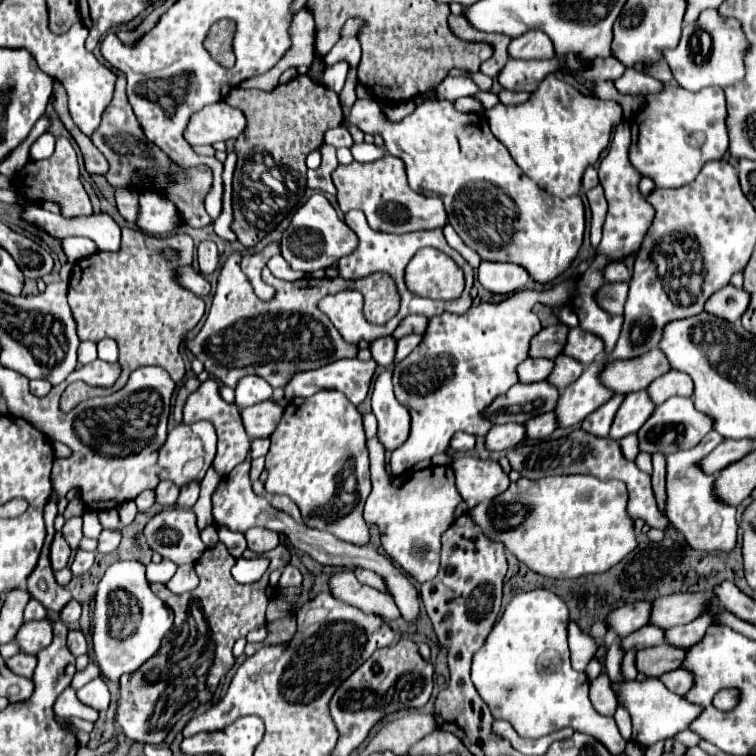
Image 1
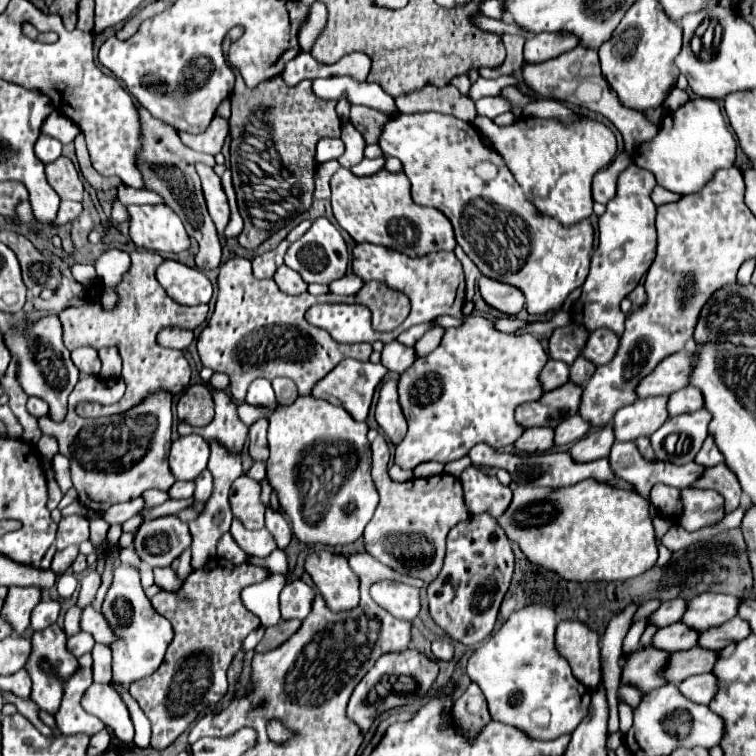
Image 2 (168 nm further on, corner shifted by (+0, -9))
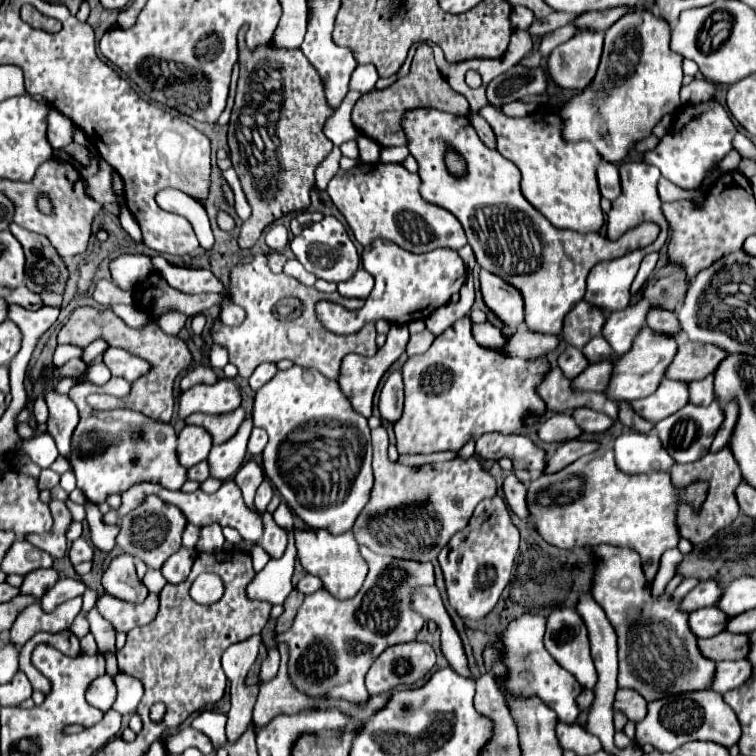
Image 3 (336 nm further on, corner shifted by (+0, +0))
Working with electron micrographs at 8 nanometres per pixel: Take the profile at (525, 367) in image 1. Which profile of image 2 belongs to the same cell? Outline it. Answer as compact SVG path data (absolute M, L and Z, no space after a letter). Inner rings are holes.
M549 359L547 365L543 367L543 389L551 391L569 381L569 365L563 361Z

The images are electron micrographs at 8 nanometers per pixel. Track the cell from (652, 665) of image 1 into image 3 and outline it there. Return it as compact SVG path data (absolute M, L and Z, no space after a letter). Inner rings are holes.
M721 632L719 636L713 636L713 638L707 638L707 640L699 640L699 650L703 652L703 656L707 656L713 662L719 662L719 660L741 660L741 658L747 656L749 644L747 644L747 636L745 634Z

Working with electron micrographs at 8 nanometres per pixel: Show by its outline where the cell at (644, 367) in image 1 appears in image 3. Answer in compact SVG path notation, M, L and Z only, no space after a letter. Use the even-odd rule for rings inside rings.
M681 342L675 354L675 360L667 368L669 380L693 382L703 380L711 374L719 362L727 356L725 350L713 344L697 344L697 342Z

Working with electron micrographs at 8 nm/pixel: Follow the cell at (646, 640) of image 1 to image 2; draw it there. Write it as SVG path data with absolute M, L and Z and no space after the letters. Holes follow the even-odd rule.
M675 623L675 625L667 625L667 627L661 627L653 639L653 645L657 649L665 649L669 653L675 653L675 651L683 651L683 649L691 649L697 645L699 641L699 631L691 629L689 625L685 623Z

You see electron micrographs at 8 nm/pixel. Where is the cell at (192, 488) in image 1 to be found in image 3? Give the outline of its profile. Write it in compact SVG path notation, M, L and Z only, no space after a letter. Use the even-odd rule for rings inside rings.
M247 418L243 426L239 428L239 432L229 442L211 448L211 454L207 458L209 468L211 468L211 478L217 478L223 482L239 470L247 452L247 440L249 440L251 428L253 428L251 418Z

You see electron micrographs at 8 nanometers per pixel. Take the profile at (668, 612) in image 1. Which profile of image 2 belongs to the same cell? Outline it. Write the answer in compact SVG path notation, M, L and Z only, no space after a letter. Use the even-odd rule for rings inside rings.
M703 593L691 599L691 605L681 621L685 625L693 625L693 629L705 631L709 627L723 625L729 619L737 617L739 605L743 601L743 597L733 597L725 593Z

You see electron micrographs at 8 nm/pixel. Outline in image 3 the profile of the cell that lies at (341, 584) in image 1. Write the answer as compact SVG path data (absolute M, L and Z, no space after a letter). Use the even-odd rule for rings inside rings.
M293 530L293 534L295 534L297 558L301 566L307 570L307 574L319 576L323 588L331 592L331 596L339 600L347 600L359 592L367 576L367 564L359 552L359 544L355 542L351 530L337 536L329 534L327 530Z

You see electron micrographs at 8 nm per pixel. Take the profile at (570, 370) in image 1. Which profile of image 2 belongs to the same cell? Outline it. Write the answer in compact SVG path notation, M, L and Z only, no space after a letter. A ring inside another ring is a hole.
M577 357L575 363L571 365L571 383L575 385L585 385L591 377L591 373L595 373L595 363L587 361L585 357Z

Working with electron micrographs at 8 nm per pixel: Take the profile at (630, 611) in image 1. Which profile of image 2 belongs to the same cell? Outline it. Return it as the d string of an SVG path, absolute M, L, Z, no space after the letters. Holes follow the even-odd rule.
M677 597L677 599L671 599L671 601L663 601L663 605L653 615L649 615L649 623L665 627L665 625L681 621L685 611L687 611L687 599Z

